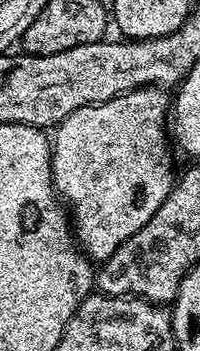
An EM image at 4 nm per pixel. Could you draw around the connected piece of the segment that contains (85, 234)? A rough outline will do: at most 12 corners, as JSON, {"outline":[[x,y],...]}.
{"outline":[[154,86],[54,129],[51,181],[92,261],[177,179]]}

